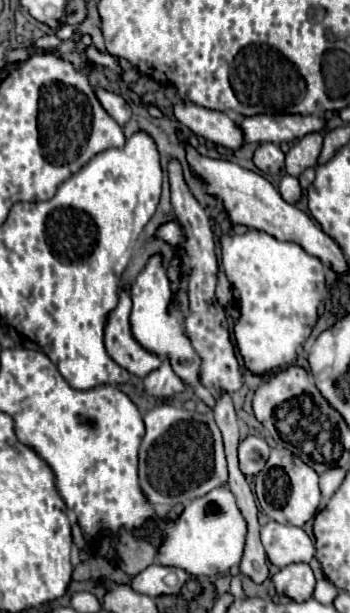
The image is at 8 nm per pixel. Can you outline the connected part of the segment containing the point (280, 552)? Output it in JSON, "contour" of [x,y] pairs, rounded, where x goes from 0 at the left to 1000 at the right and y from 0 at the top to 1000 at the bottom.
{"contour":[[[769,848],[746,861],[746,884],[763,900],[763,910],[791,927],[809,927],[837,917],[889,917],[900,894],[889,878],[866,861],[831,855],[797,855]]]}

